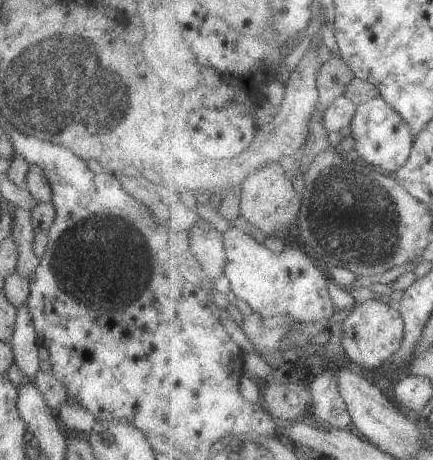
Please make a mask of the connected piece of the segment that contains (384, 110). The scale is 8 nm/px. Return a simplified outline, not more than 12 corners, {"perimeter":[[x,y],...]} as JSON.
{"perimeter":[[383,96],[352,129],[368,164],[396,175],[412,156],[412,125]]}

